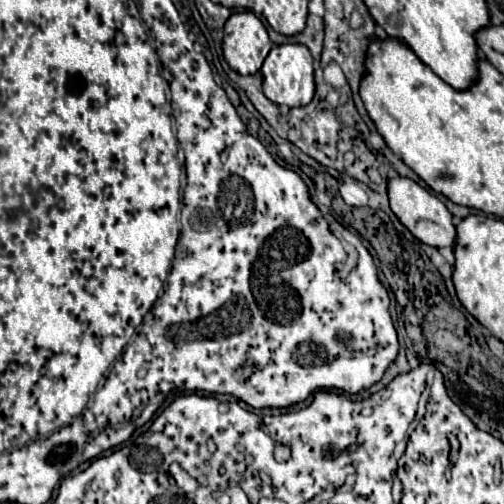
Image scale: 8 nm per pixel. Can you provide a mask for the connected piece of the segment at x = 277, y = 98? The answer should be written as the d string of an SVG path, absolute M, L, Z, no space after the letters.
M299 43L275 45L269 51L261 67L261 73L263 73L263 93L273 103L287 105L287 107L301 107L313 99L313 93L315 93L313 57L309 55L309 49L305 45L299 45Z

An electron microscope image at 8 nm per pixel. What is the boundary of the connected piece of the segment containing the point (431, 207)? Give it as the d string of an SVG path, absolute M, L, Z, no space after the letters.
M397 175L397 177L389 177L387 195L389 195L391 211L413 233L413 237L417 237L421 243L431 245L431 247L453 247L455 233L457 233L453 225L453 215L433 193L429 193L415 181Z

